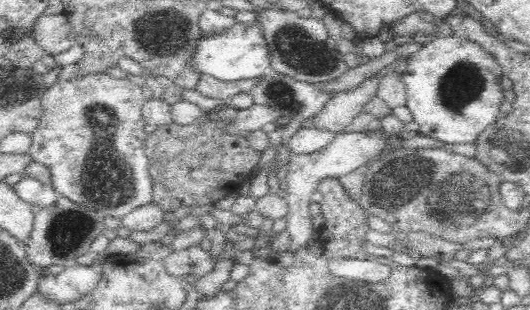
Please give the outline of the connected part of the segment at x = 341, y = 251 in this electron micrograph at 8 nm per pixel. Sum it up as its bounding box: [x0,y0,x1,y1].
[318,178,368,257]

